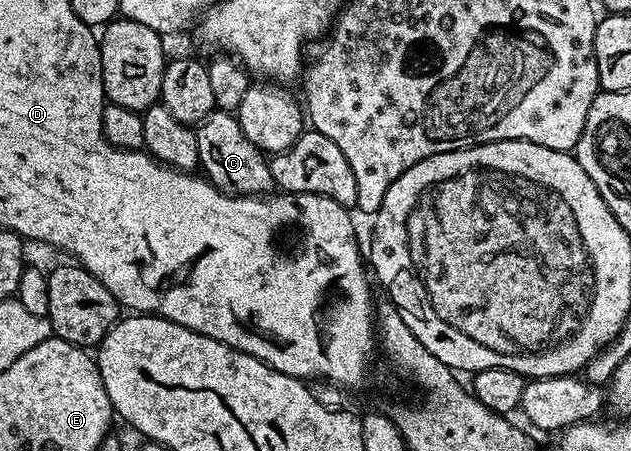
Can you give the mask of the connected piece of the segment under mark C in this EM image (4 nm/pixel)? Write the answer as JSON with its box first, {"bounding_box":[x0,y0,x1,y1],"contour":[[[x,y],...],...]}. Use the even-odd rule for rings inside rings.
{"bounding_box":[194,108,276,196],"contour":[[[218,108],[211,110],[209,116],[205,116],[205,120],[194,127],[194,131],[202,173],[221,193],[266,196],[276,189],[268,155],[245,137],[239,119],[232,111]]]}

